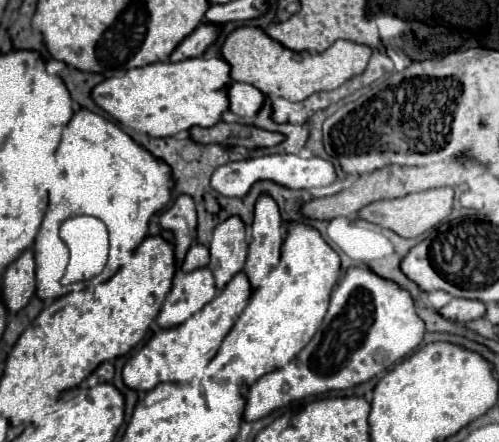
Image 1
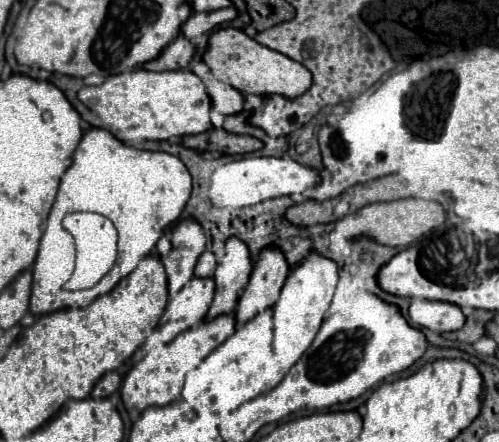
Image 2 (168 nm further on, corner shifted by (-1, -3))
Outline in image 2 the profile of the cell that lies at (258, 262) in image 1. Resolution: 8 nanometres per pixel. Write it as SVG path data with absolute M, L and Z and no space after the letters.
M268 247L268 251L262 251L234 311L236 321L246 323L254 319L258 313L270 309L278 301L286 277L288 277L288 263L280 253L280 249Z

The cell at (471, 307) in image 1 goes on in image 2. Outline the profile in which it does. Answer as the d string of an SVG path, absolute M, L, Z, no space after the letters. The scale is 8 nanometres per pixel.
M410 299L408 317L412 327L416 329L430 329L436 333L444 331L458 331L464 325L462 311L444 301L424 301L424 299Z

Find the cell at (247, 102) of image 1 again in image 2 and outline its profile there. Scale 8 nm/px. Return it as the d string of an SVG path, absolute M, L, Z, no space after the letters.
M218 79L206 81L206 91L212 101L212 109L222 115L234 115L240 113L244 107L244 97L240 91L236 91L230 85L224 85Z

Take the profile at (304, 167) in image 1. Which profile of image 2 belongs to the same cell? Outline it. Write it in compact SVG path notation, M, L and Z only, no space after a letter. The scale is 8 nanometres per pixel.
M246 157L218 167L210 179L210 201L214 207L248 207L274 197L297 197L297 203L303 202L306 187L320 183L318 171L296 163L290 157Z

